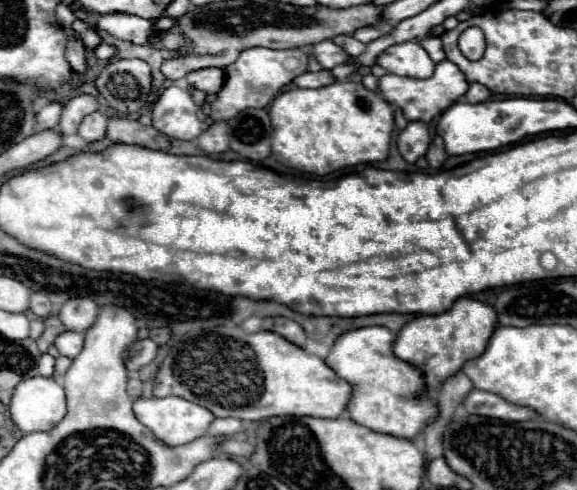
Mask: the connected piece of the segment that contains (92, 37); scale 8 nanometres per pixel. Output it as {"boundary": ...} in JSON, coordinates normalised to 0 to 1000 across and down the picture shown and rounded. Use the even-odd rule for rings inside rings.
{"boundary":[[[130,41],[127,45],[127,53],[123,53],[130,65],[137,65],[137,73],[140,73],[140,82],[144,82],[144,90],[147,90],[147,98],[154,102],[154,106],[161,106],[172,90],[175,90],[175,73],[168,69],[168,61],[161,57],[161,53],[154,53],[151,45],[144,45],[144,41]]]}

